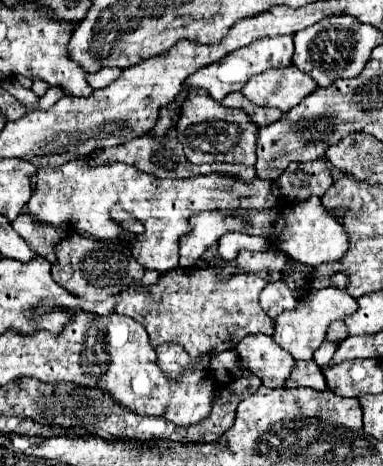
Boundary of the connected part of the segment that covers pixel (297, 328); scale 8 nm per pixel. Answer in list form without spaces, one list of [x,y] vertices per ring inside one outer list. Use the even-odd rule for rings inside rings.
[[[323,287],[317,291],[303,291],[297,297],[297,307],[295,309],[285,309],[283,313],[277,315],[275,319],[275,333],[273,339],[277,345],[281,345],[285,351],[289,351],[295,359],[311,359],[315,347],[319,347],[325,341],[327,327],[351,313],[357,311],[357,299],[351,297],[347,291]]]

